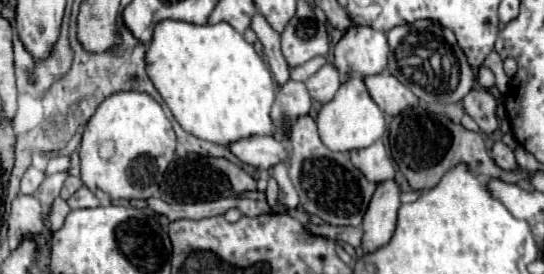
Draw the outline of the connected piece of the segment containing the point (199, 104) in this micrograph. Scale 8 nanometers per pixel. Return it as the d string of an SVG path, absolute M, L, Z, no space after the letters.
M163 20L157 24L151 44L147 46L147 74L167 106L171 108L175 120L183 130L193 136L229 146L237 140L251 136L273 136L281 126L271 118L271 106L275 102L275 80L267 62L257 54L257 50L245 42L245 38L235 32L227 22L219 24L187 24L177 20Z

